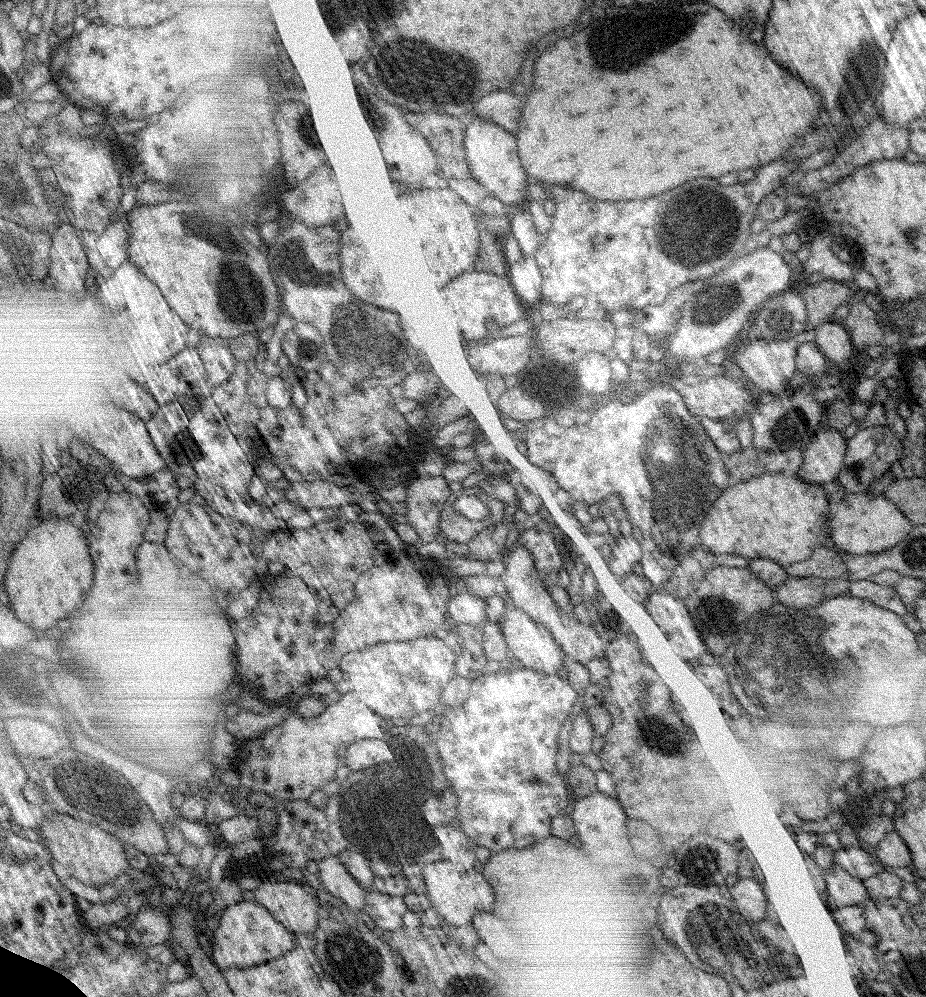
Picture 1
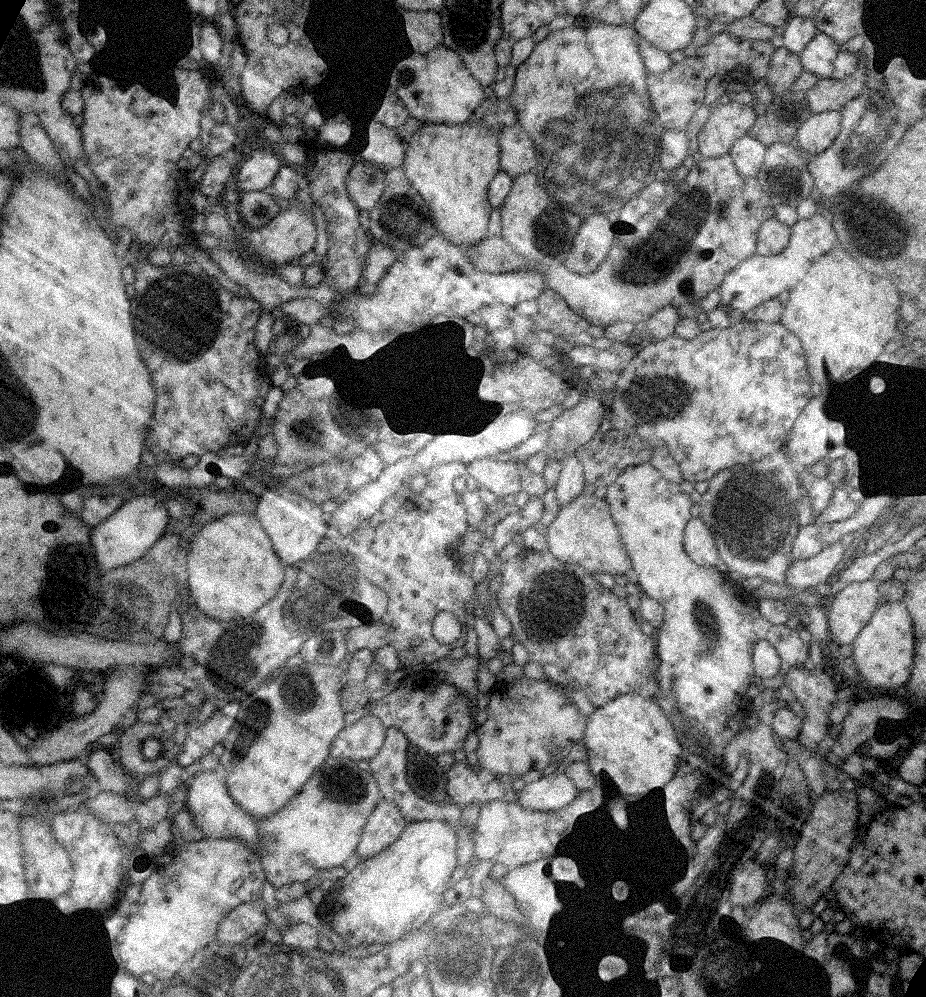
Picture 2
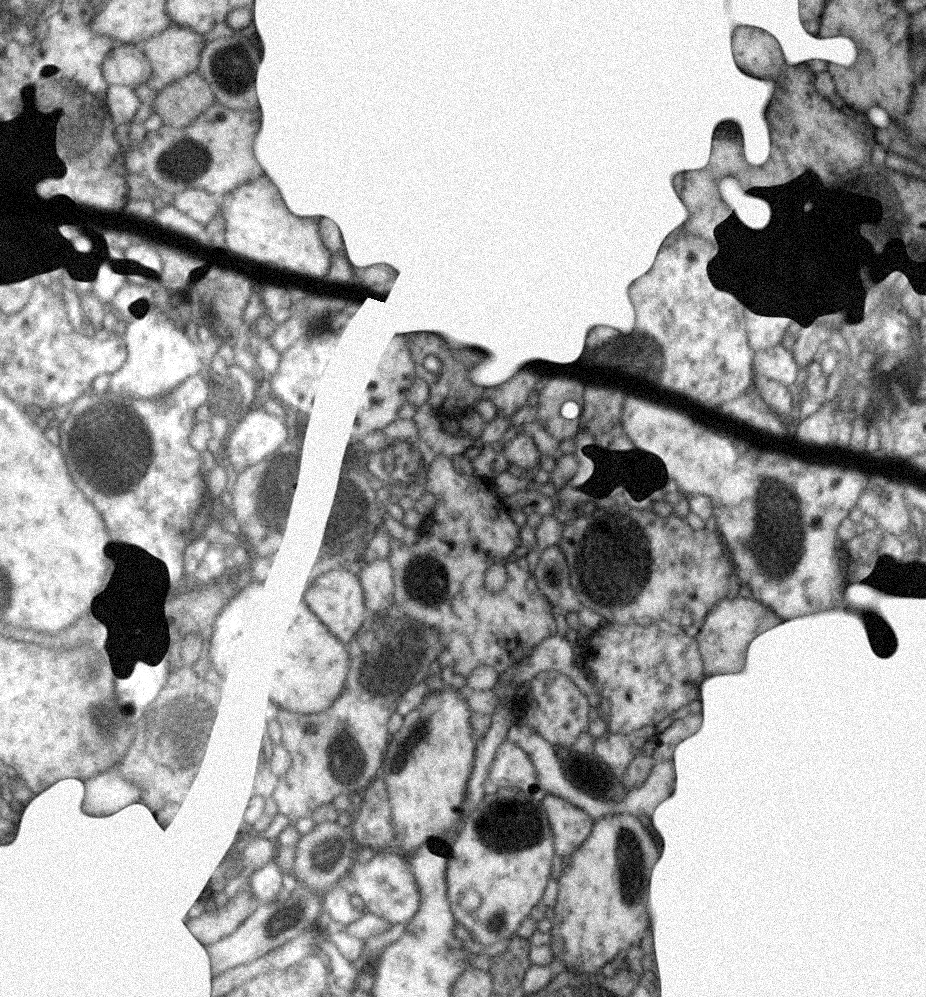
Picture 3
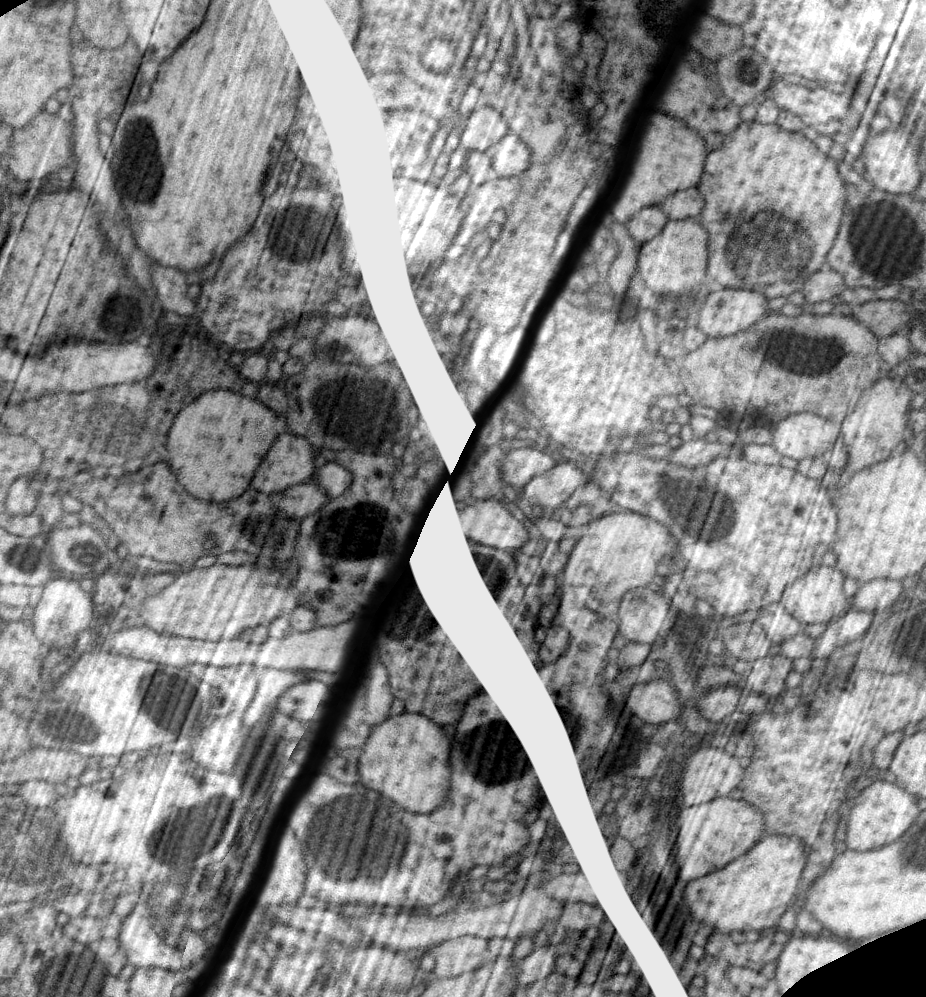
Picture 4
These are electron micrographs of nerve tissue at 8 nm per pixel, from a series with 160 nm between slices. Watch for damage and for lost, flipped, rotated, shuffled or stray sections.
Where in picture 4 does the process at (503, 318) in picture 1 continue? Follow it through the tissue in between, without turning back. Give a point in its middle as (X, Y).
(290, 463)

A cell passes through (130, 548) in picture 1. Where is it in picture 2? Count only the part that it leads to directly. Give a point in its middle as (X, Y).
(711, 624)

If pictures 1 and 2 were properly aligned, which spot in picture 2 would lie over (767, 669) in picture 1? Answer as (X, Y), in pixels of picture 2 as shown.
(608, 169)

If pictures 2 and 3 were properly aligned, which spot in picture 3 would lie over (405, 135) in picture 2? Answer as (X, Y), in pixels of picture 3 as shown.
(221, 214)

